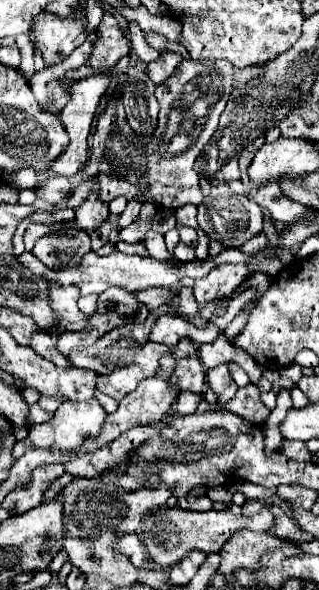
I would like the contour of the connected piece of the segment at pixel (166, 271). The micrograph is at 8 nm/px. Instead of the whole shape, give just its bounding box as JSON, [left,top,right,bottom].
[18,247,246,295]

